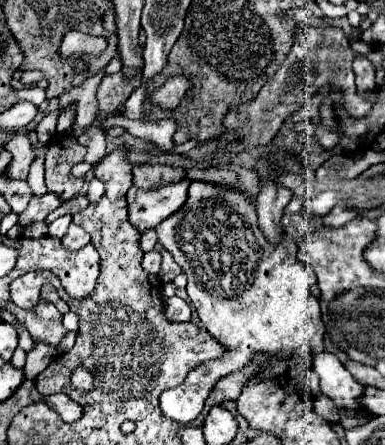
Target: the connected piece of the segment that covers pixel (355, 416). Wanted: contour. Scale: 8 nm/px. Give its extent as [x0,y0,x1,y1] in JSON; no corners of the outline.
[311,352,369,428]

